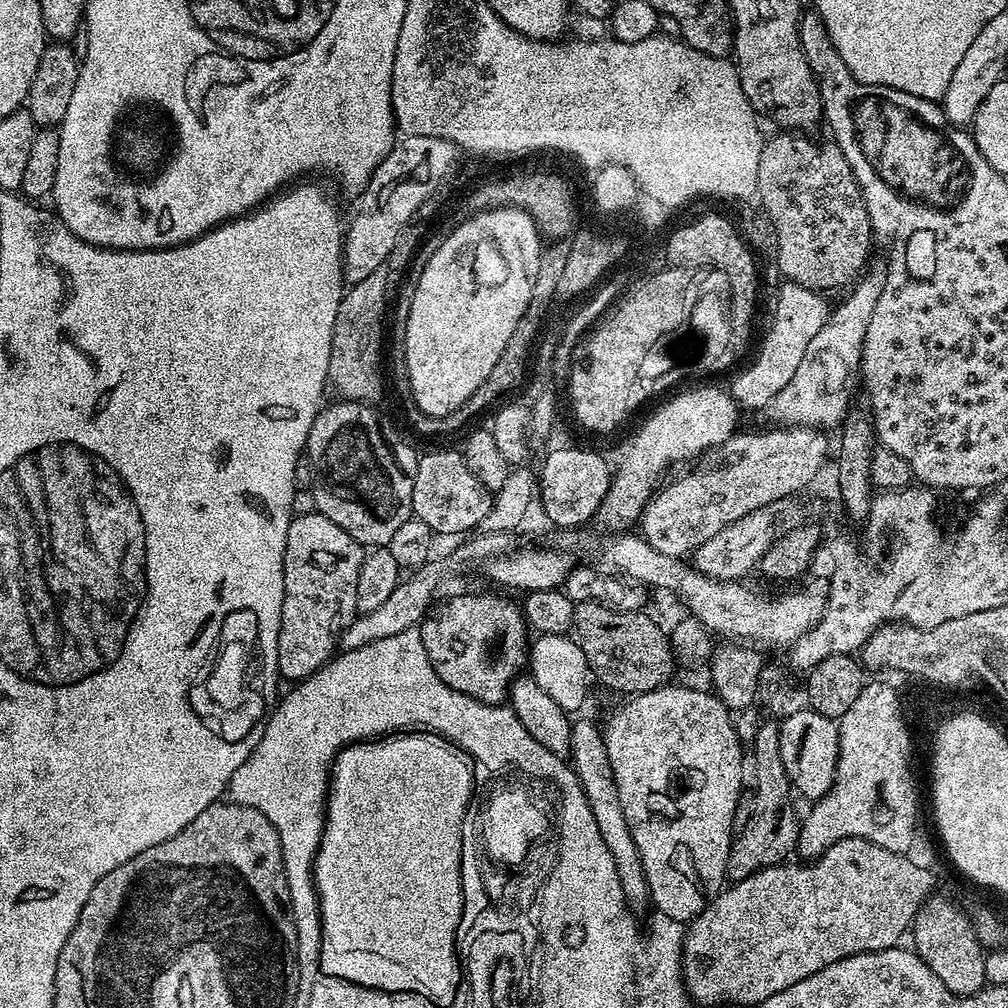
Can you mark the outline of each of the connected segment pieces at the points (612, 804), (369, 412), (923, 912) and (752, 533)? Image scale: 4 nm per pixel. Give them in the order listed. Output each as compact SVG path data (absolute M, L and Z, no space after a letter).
M580 717L573 721L570 734L570 763L586 794L591 813L594 814L599 833L602 834L602 840L606 844L606 848L610 850L611 857L614 858L623 896L627 898L628 907L634 912L639 912L649 905L651 896L645 880L641 856L634 844L633 835L630 834L629 824L622 813L621 799L618 795L617 783L614 782L613 771L610 768L609 754L606 753L603 731L598 724L596 726L586 718L578 718Z
M343 398L337 399L335 402L337 404L330 405L331 403L329 403L327 406L321 407L319 414L316 415L314 422L310 426L310 434L308 435L306 454L311 458L312 465L316 471L316 483L311 487L314 502L316 503L316 511L321 512L326 518L330 518L330 522L334 522L334 526L342 526L342 530L346 530L346 534L350 534L350 538L354 538L359 544L363 544L369 549L386 546L390 542L390 538L394 538L394 533L402 527L402 522L413 519L412 495L414 494L414 474L418 474L420 456L394 429L384 428L379 414L372 409L375 407L371 403Z
M940 895L929 896L920 907L912 921L910 940L912 936L916 955L924 959L926 966L930 966L942 982L946 982L954 995L969 996L986 986L986 949L978 938L973 917L969 913L967 916L954 901Z
M768 505L751 511L729 526L724 526L714 534L713 538L708 538L702 546L695 549L692 553L692 565L700 573L716 580L747 579L746 576L759 567L761 558L777 538L779 531L777 511L779 509L775 505Z

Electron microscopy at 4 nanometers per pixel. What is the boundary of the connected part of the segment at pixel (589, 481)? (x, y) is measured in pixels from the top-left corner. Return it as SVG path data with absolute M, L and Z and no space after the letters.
M556 448L538 468L540 501L550 522L560 530L576 530L595 517L602 498L612 485L614 472L596 452L588 448Z

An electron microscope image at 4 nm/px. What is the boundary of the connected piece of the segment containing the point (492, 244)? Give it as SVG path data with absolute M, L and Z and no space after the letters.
M492 208L470 216L469 220L455 225L450 236L426 262L417 280L406 322L406 370L410 389L418 409L431 417L458 410L458 406L486 382L486 374L490 374L494 362L502 358L510 334L514 334L518 322L528 315L528 303L542 263L542 233L530 213L520 208Z

